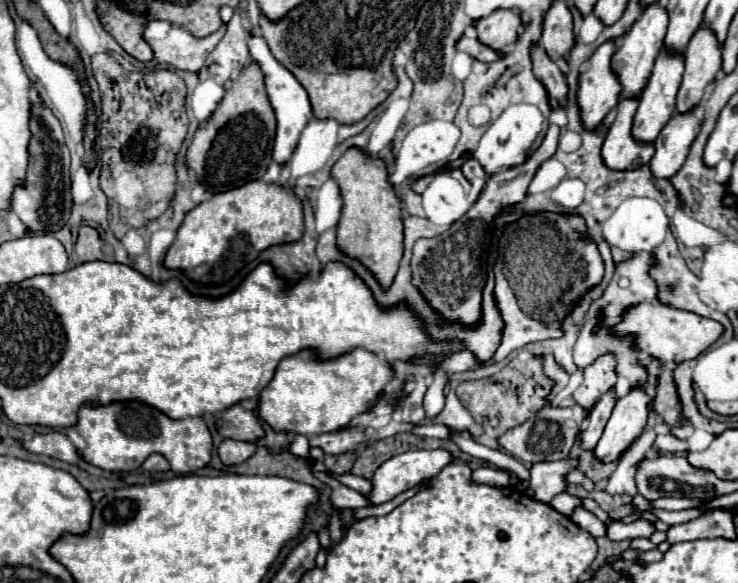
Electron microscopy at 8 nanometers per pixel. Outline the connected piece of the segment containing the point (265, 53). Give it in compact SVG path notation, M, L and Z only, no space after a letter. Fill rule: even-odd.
M250 36L250 54L252 60L260 66L262 74L264 74L264 84L266 84L266 92L270 98L270 104L274 108L276 114L276 140L274 140L274 150L272 150L272 158L278 166L286 166L292 158L292 152L298 144L298 136L302 132L302 128L312 120L312 106L308 100L306 90L302 88L302 84L294 78L292 72L286 72L286 68L282 68L282 64L278 64L278 60L274 60L274 56L270 54L270 48L266 48L266 40L260 36Z

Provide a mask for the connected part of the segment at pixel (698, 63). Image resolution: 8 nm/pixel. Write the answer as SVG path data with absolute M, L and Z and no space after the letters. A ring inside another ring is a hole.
M700 28L686 52L684 52L684 78L682 86L678 90L676 98L676 112L684 114L694 110L704 96L706 86L716 80L722 64L722 50L718 40L706 32L706 28Z

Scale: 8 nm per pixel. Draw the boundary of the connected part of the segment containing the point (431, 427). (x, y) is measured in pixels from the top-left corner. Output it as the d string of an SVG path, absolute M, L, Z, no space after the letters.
M428 424L428 426L416 426L412 430L416 436L428 436L428 438L442 438L442 440L450 440L450 430L442 424Z

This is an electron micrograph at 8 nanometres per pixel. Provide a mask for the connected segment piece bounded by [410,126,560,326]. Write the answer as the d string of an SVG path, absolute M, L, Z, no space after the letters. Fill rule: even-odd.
M550 126L540 148L524 164L508 168L506 172L494 174L486 180L486 188L482 190L480 198L472 204L472 208L464 214L460 222L456 222L444 234L416 240L412 250L412 262L410 262L412 286L420 290L422 298L430 304L432 310L440 314L442 322L446 324L460 322L464 326L474 326L476 322L482 320L482 292L488 280L486 266L482 264L482 254L484 254L488 232L492 230L496 216L500 216L504 210L510 210L516 202L522 202L522 198L526 196L526 188L532 182L538 166L556 152L558 136L560 136L560 128ZM462 290L470 290L470 298L456 302L454 298L458 298L458 292Z

